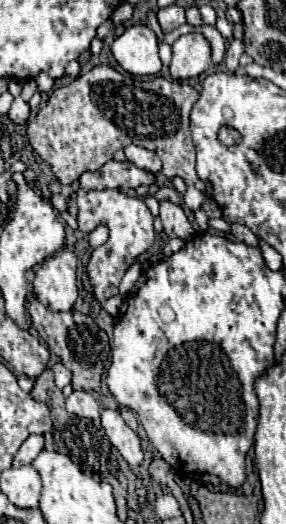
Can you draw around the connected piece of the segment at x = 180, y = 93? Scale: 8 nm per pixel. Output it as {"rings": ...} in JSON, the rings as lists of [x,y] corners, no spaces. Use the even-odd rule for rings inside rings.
{"rings":[[[96,65],[94,69],[72,79],[70,83],[50,91],[46,105],[26,123],[26,137],[34,147],[34,151],[40,155],[40,159],[50,165],[52,173],[64,185],[72,185],[74,181],[78,181],[78,177],[84,171],[98,171],[106,161],[114,157],[114,151],[124,149],[130,143],[146,147],[158,153],[158,157],[162,159],[162,173],[168,179],[180,175],[186,181],[188,191],[184,193],[184,202],[192,211],[196,211],[206,199],[204,193],[194,187],[198,175],[194,169],[196,153],[190,135],[190,109],[198,101],[198,97],[200,93],[188,83],[180,83],[164,77],[152,77],[152,79],[134,77],[128,73],[118,73],[108,65]]]}

